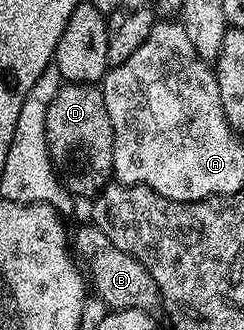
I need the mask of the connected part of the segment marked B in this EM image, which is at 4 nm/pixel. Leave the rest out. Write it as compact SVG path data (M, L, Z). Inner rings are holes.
M79 226L79 229L73 232L73 252L85 265L85 272L89 277L89 284L94 295L102 300L108 309L155 310L155 307L157 309L160 307L159 291L149 270L145 270L145 266L141 266L141 262L137 262L137 258L117 250L117 246L113 246L109 242L109 238L105 238L105 234L101 234L99 228ZM85 263L87 263L87 268Z

